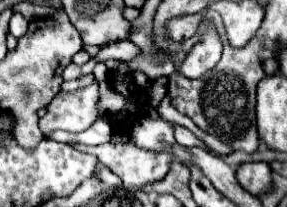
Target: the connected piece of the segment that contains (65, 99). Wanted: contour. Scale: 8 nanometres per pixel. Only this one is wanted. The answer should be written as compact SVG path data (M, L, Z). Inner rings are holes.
M97 82L77 92L59 92L47 106L47 114L39 120L41 132L49 134L53 130L67 132L87 130L101 116L97 112L97 100L99 100Z

